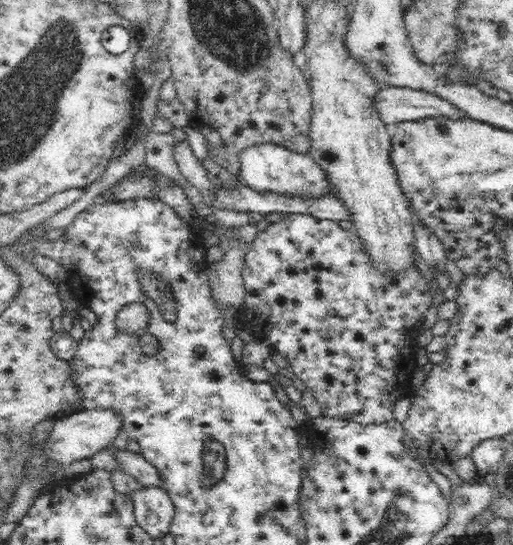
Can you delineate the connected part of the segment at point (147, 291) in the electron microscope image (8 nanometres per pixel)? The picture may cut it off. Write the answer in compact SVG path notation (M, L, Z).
M137 265L133 270L141 294L155 304L163 320L173 323L178 318L178 309L171 284L146 265Z

